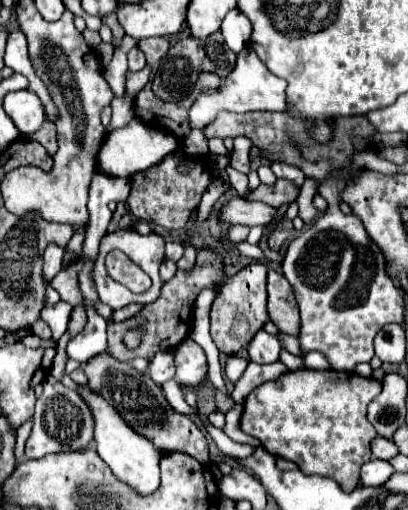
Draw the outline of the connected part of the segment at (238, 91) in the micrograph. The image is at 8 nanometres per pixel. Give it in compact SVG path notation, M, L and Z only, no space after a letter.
M246 47L238 53L236 69L230 73L228 79L222 81L222 87L218 91L204 91L198 101L190 109L190 127L192 131L184 139L184 151L190 157L204 157L208 153L206 137L202 135L202 129L218 115L220 109L228 109L234 113L248 113L248 111L280 111L286 113L288 101L286 101L286 79L280 79L278 75L270 73L266 65L258 59L252 47Z

